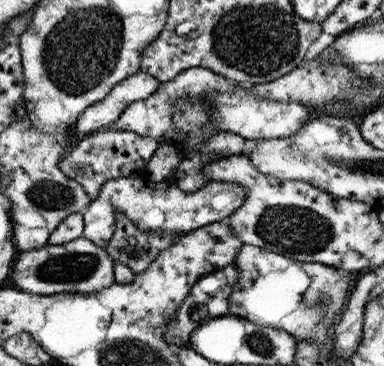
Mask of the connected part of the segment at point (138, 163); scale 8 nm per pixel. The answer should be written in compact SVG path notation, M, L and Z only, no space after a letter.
M107 127L84 137L60 158L62 162L58 163L58 166L68 178L81 184L93 201L102 191L105 181L126 177L142 181L146 173L145 168L159 145L149 136Z

